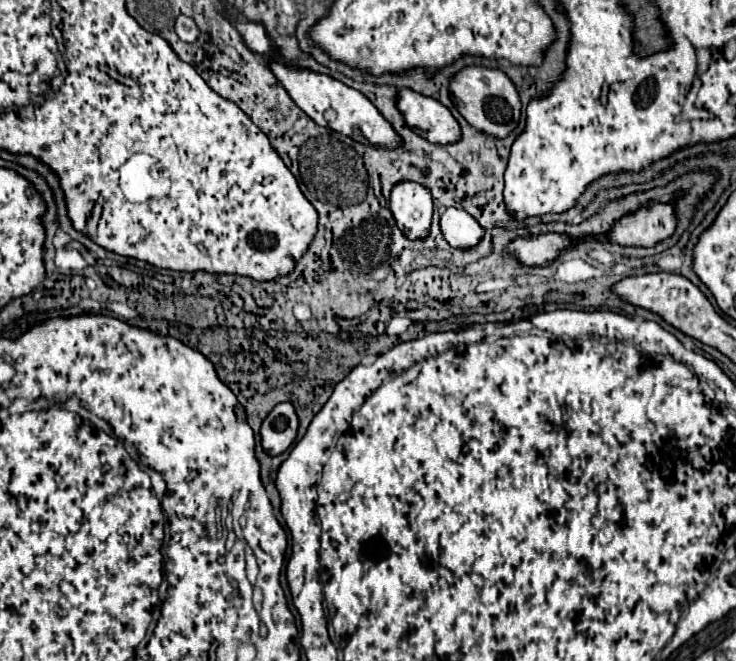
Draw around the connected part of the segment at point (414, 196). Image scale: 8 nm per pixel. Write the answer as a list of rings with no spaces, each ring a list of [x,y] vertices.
[[[399,182],[389,200],[393,218],[403,234],[411,240],[423,240],[431,230],[433,202],[427,188],[417,182]]]

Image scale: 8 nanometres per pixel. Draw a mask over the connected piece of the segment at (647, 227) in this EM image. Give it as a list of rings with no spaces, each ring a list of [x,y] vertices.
[[[649,204],[647,208],[619,220],[611,230],[611,242],[621,246],[655,246],[675,230],[671,204]]]

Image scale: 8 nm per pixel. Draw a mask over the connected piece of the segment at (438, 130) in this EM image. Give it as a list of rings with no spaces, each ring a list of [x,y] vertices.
[[[405,88],[399,92],[397,108],[405,116],[409,128],[421,138],[433,144],[451,144],[461,140],[459,122],[441,102]]]

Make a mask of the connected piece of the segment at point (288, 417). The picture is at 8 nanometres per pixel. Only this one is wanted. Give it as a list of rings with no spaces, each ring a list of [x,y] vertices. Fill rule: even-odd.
[[[291,402],[277,404],[261,424],[261,446],[269,456],[285,452],[297,436],[297,414]]]

